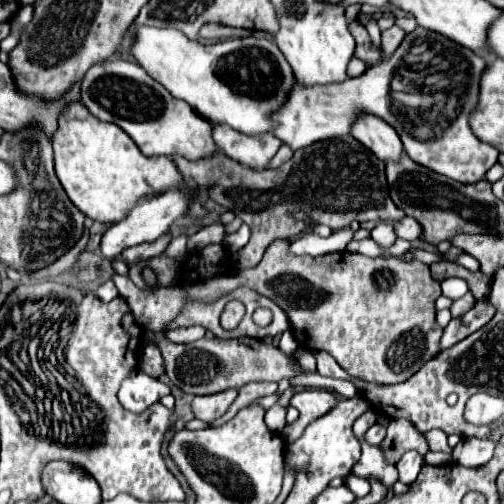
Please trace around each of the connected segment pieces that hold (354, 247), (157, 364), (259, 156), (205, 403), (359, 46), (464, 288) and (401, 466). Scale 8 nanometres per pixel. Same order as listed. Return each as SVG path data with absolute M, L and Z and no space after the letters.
M366 238L366 240L360 240L360 242L350 242L346 250L360 252L360 254L366 254L366 256L380 256L380 248L376 246L376 242L372 238Z
M148 342L142 348L142 360L140 360L140 368L150 374L152 378L158 378L164 372L164 362L160 356L160 350L156 346L156 342Z
M214 124L212 136L214 136L214 142L218 144L218 148L226 156L230 156L232 160L236 160L242 166L248 166L252 170L266 170L272 156L278 152L278 148L282 144L274 134L246 136L242 132L226 128L224 124Z
M236 388L208 394L208 396L196 396L192 402L194 416L200 420L206 420L206 422L212 422L212 420L220 418L230 408L230 404L236 400L236 396L238 396Z
M356 20L350 22L350 32L352 32L354 40L356 40L356 52L354 52L356 58L360 58L360 60L362 60L364 64L368 64L368 66L378 64L378 62L384 60L380 46L374 46L374 44L372 44L370 34L366 32L366 28L364 28L360 22L356 22Z
M446 278L442 282L442 294L448 296L448 298L452 298L452 300L458 300L458 298L462 298L468 292L470 292L468 282L462 280L462 278Z
M414 450L406 452L398 460L398 464L396 464L396 468L398 468L398 480L402 484L408 484L410 486L418 478L418 474L422 470L422 462L424 462L424 458L418 452L414 452Z

